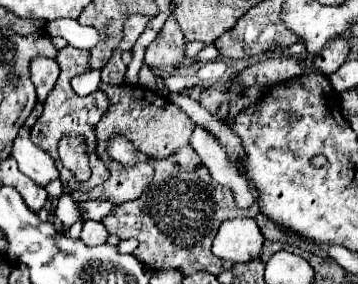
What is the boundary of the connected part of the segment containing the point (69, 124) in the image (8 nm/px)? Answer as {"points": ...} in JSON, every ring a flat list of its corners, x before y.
{"points":[[62,80,62,82,68,82,68,86,64,84,58,84,54,86,54,90,48,94,46,98,46,104,44,104,44,114,36,120,36,124,32,126,32,132,30,132,30,138,36,146,40,146,42,150,46,150,54,160,56,160,56,146,58,146,58,140,60,136,64,134,82,134,86,136,86,140,92,140,88,142,88,154,90,154,90,162,92,160,98,160,96,158,96,132,94,132,94,126,96,122,100,120,100,116,106,112,108,108,108,98,104,92,96,90,92,92,90,96,86,98,80,98,78,94,74,94,72,86,70,86,70,80]]}

